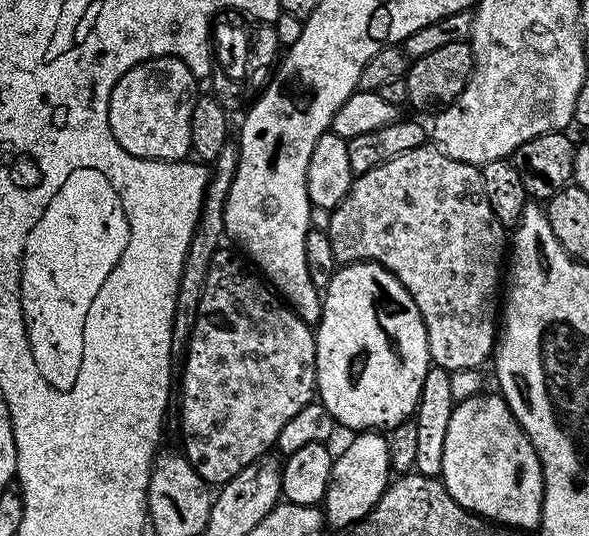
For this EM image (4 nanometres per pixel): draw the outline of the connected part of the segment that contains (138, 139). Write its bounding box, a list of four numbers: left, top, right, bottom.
[108,57,198,161]

